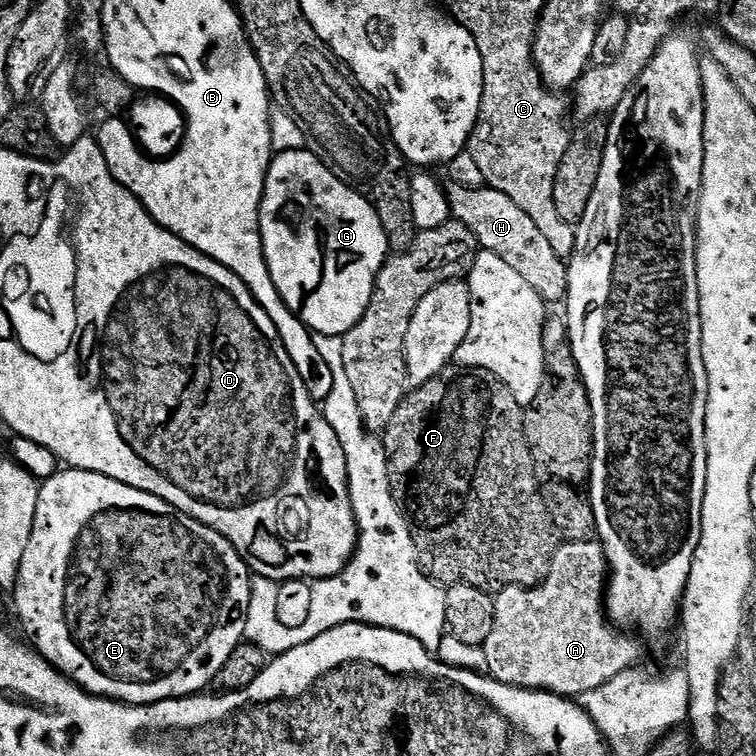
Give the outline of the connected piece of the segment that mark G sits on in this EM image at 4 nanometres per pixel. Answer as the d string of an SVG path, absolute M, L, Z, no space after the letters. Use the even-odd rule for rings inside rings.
M308 151L273 155L260 203L262 246L266 266L270 266L270 278L274 278L274 286L278 286L282 302L286 302L292 313L299 316L309 332L344 337L370 306L376 279L390 255L390 241L374 206L363 191L345 182L323 159L320 161Z

